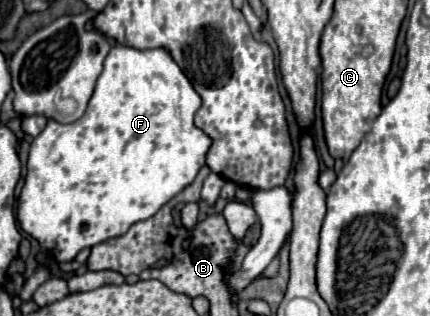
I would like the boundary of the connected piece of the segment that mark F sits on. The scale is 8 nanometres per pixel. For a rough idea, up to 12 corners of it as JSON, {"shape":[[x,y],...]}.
{"shape":[[116,44],[32,140],[22,230],[72,262],[204,166],[200,96]]}

